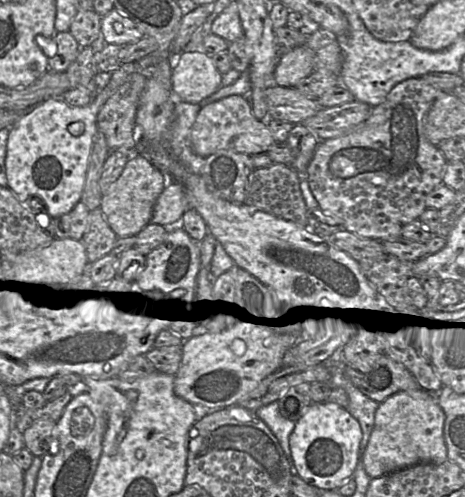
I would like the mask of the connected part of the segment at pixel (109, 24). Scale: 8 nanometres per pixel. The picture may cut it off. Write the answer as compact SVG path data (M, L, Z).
M116 9L102 17L101 35L107 44L125 46L145 37L138 25Z

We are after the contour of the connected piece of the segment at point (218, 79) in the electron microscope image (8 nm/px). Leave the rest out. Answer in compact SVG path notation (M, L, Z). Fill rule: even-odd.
M181 52L173 62L172 90L178 100L201 104L222 86L222 74L206 52Z

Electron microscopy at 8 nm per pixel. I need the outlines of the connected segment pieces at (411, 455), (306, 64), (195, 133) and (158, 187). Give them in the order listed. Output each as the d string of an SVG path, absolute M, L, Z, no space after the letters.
M422 389L397 392L381 402L374 427L362 455L371 479L417 464L442 464L448 460L444 439L445 414L435 395Z
M298 46L282 54L274 71L277 86L297 87L315 70L315 53L307 46Z
M231 95L202 105L191 129L191 143L196 154L207 158L219 150L233 150L250 156L266 153L275 140L269 127L254 116L247 96Z
M142 154L128 160L118 179L103 193L100 208L117 237L136 236L151 222L154 205L168 184L168 177Z

